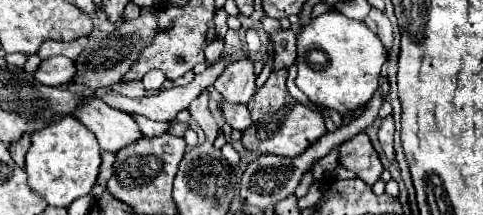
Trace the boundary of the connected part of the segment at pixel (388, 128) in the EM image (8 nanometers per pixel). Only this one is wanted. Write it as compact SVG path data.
M386 116L386 118L382 120L378 138L380 138L380 144L382 144L382 150L384 150L386 158L388 158L390 162L396 162L396 160L394 160L394 144L392 144L392 136L394 136L394 120L392 120L392 116Z

